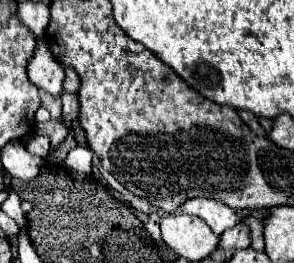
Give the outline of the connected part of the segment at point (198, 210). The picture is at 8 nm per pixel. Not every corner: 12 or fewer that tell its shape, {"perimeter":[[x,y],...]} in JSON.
{"perimeter":[[205,197],[187,199],[181,211],[201,217],[217,237],[239,223],[237,211]]}

